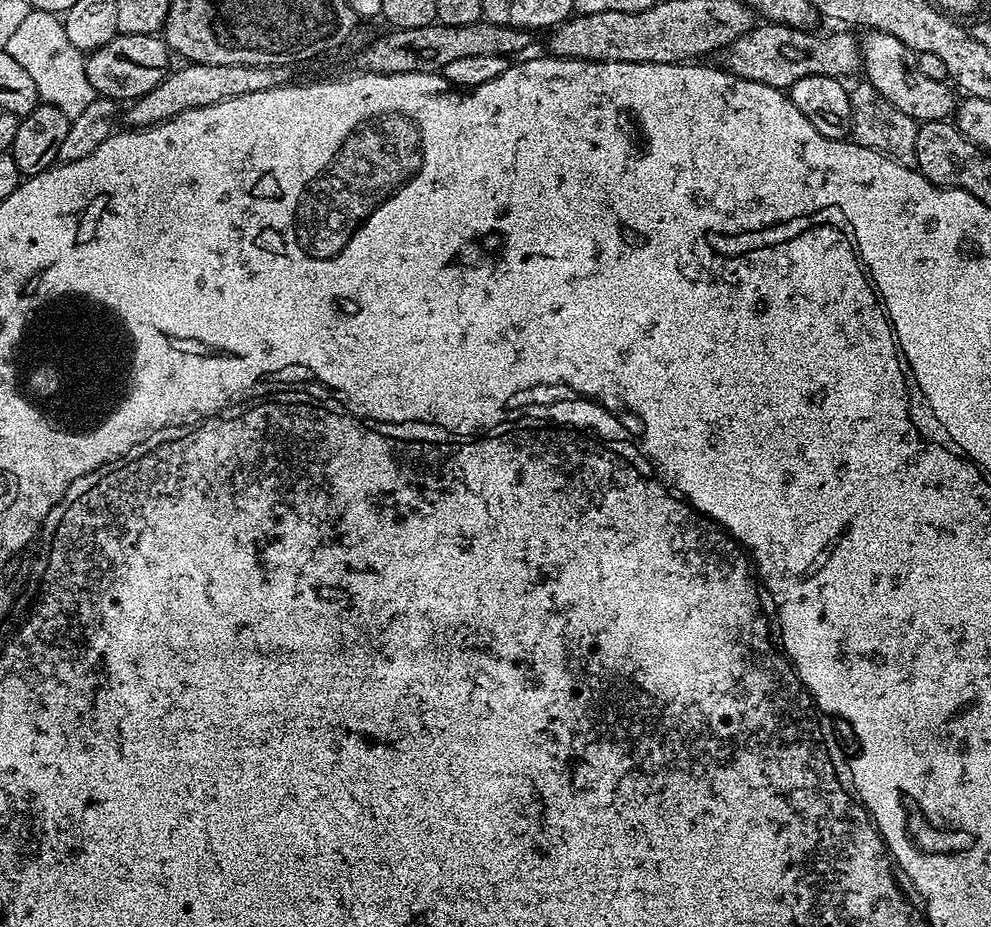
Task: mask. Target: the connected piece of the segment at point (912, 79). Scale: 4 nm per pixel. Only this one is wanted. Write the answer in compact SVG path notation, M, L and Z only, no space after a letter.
M868 30L863 35L860 40L863 75L868 75L865 76L867 83L872 84L874 90L886 98L886 102L894 102L902 114L910 114L910 118L917 122L948 120L955 113L957 93L945 81L926 78L926 74L922 74L922 70L916 66L917 53L888 32Z

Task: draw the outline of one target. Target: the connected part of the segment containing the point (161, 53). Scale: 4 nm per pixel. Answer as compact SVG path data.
M117 34L108 44L87 53L85 72L97 94L131 102L150 94L166 78L170 49L159 35Z

